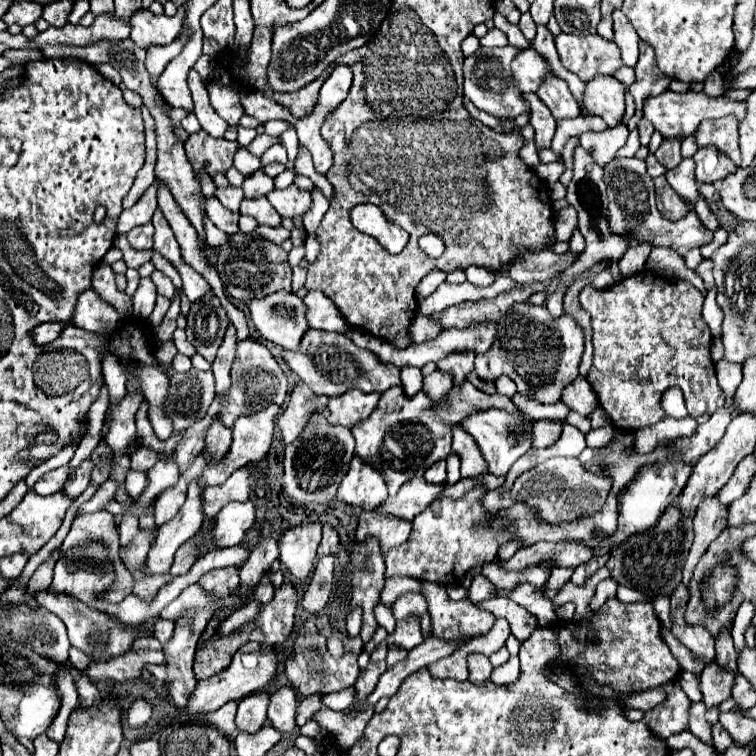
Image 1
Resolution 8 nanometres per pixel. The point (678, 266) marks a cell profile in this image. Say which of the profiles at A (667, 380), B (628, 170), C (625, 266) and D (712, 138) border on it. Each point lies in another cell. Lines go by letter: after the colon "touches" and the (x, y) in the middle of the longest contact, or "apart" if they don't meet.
A: touches (675, 278)
B: touches (669, 248)
C: touches (648, 257)
D: apart

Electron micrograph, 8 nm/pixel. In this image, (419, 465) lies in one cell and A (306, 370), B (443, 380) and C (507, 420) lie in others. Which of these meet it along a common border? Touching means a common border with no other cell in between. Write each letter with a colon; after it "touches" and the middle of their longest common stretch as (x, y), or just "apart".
A: touches (391, 387)
B: touches (430, 397)
C: touches (489, 409)

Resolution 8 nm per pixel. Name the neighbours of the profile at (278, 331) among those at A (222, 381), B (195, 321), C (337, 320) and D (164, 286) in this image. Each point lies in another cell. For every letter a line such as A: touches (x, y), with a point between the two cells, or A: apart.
A: apart
B: apart
C: touches (305, 314)
D: apart

